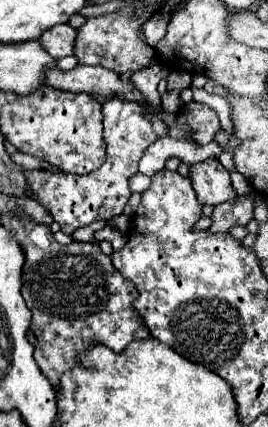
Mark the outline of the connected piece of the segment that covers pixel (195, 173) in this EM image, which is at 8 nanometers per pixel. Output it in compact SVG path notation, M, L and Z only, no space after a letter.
M208 158L200 164L190 166L190 180L196 190L200 204L218 206L236 196L228 170L218 162L218 158Z

